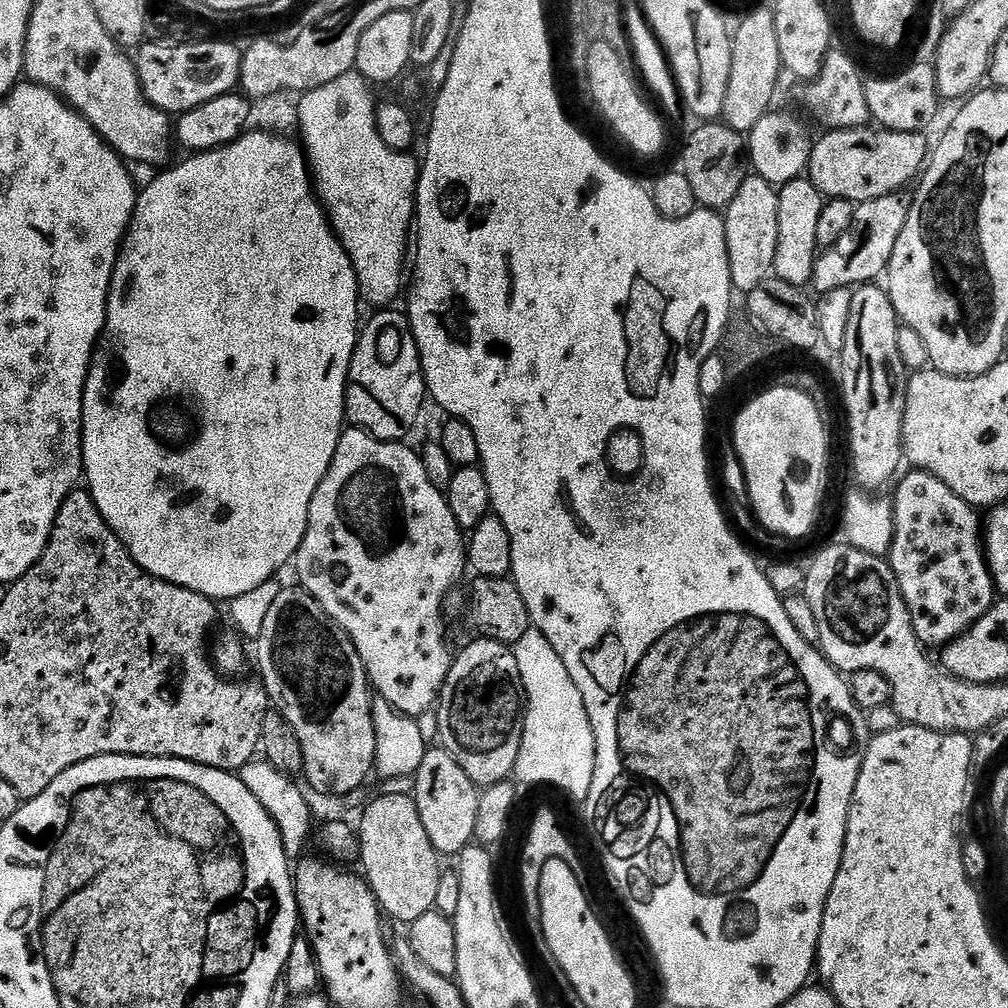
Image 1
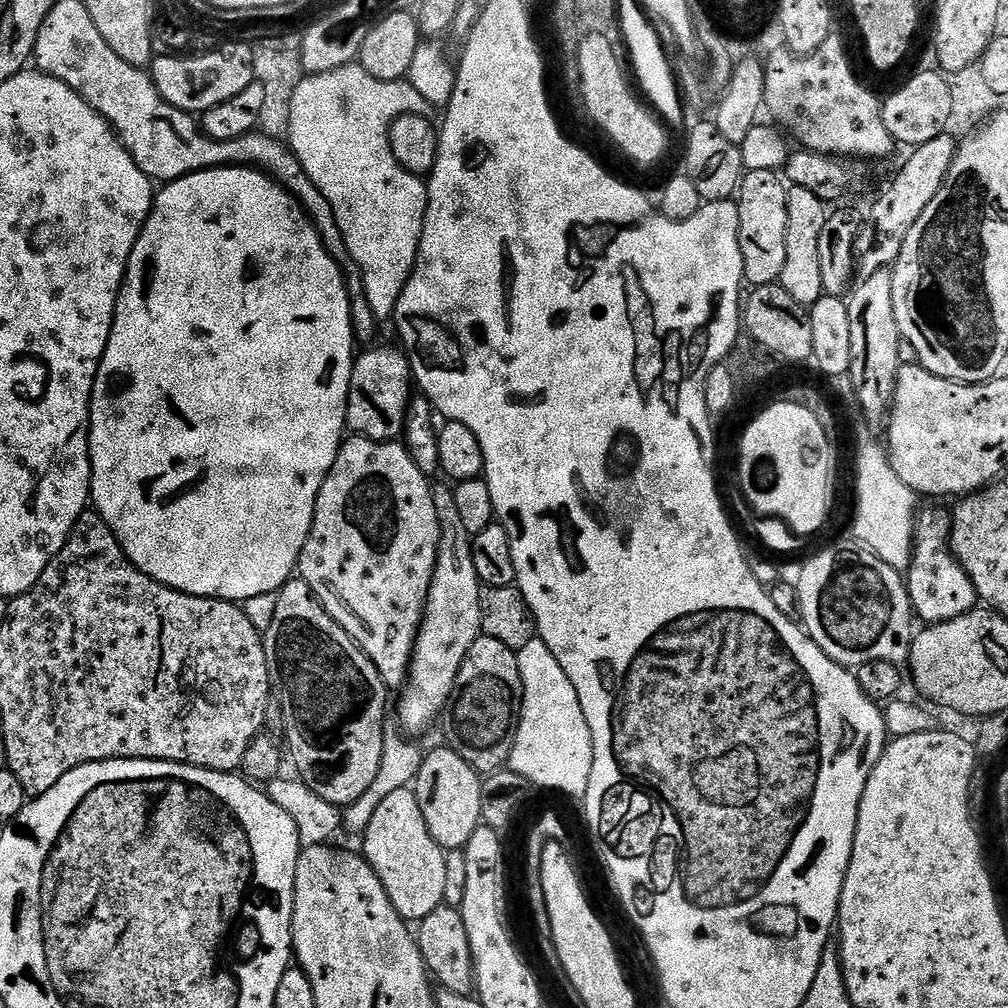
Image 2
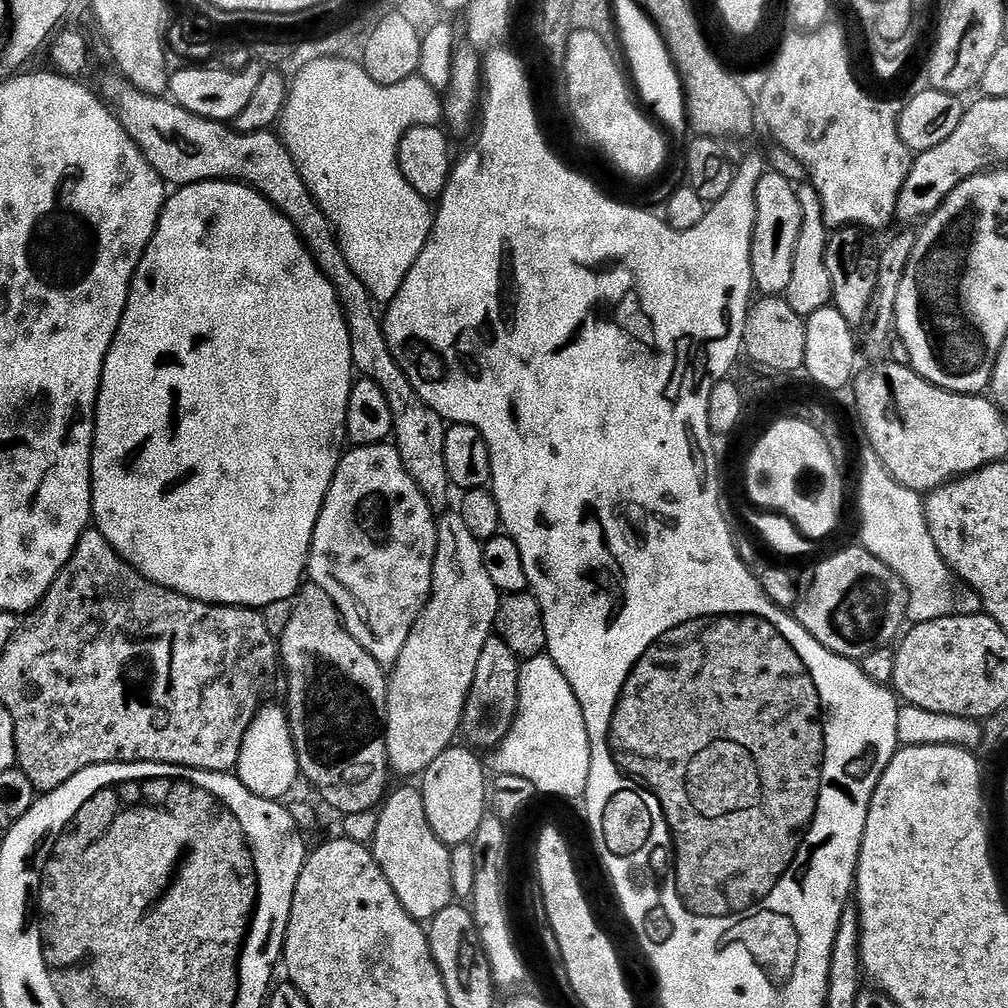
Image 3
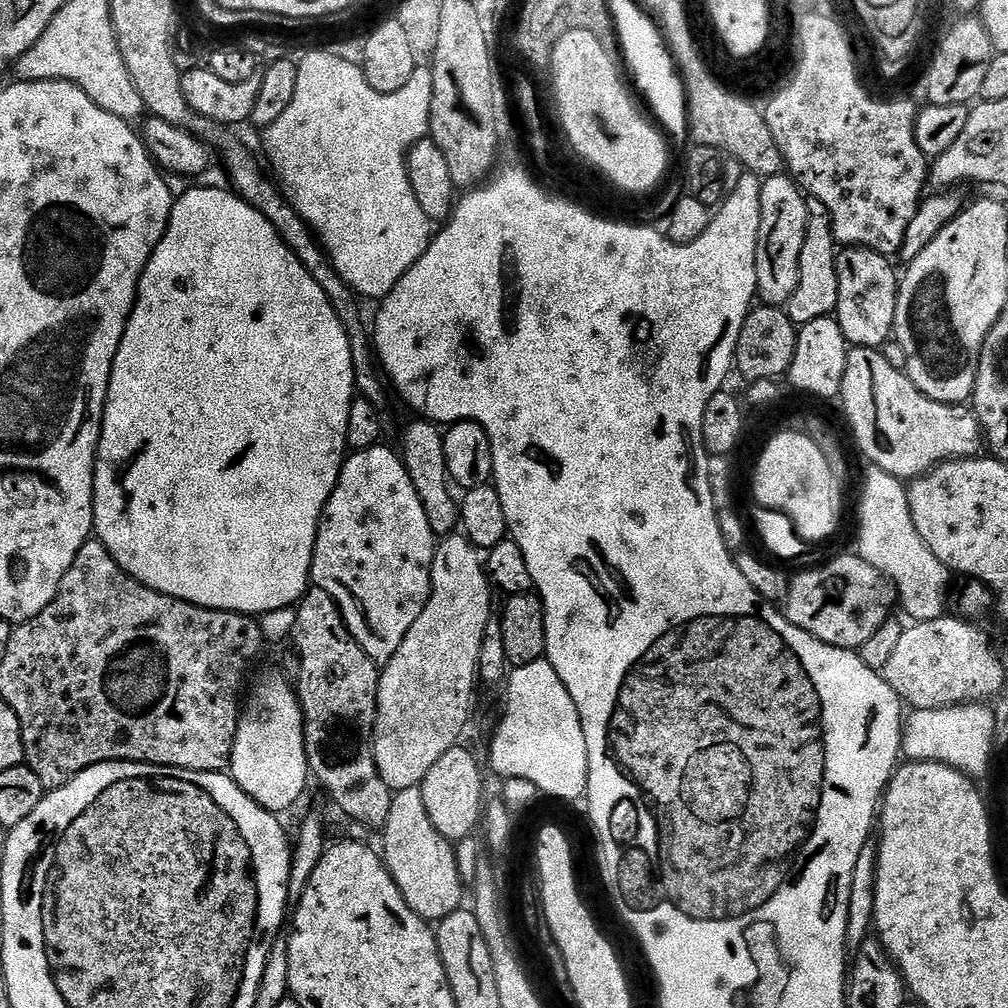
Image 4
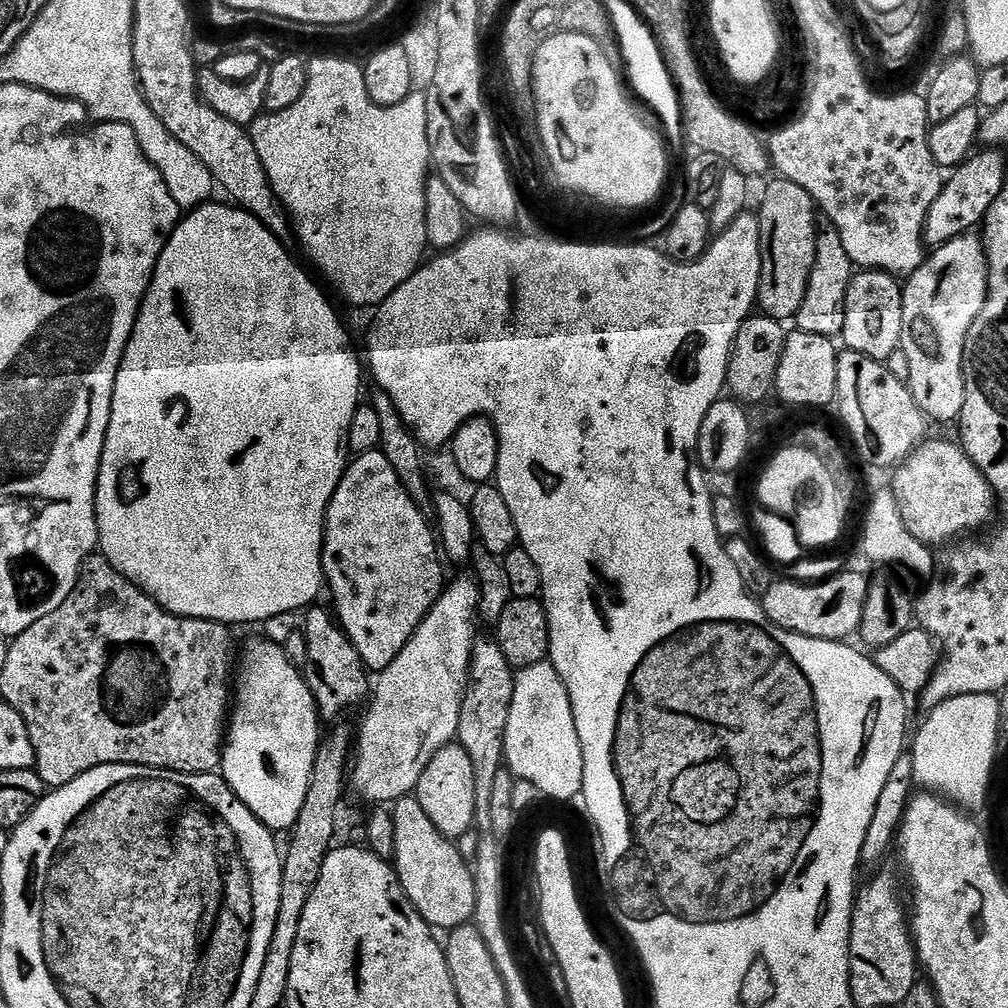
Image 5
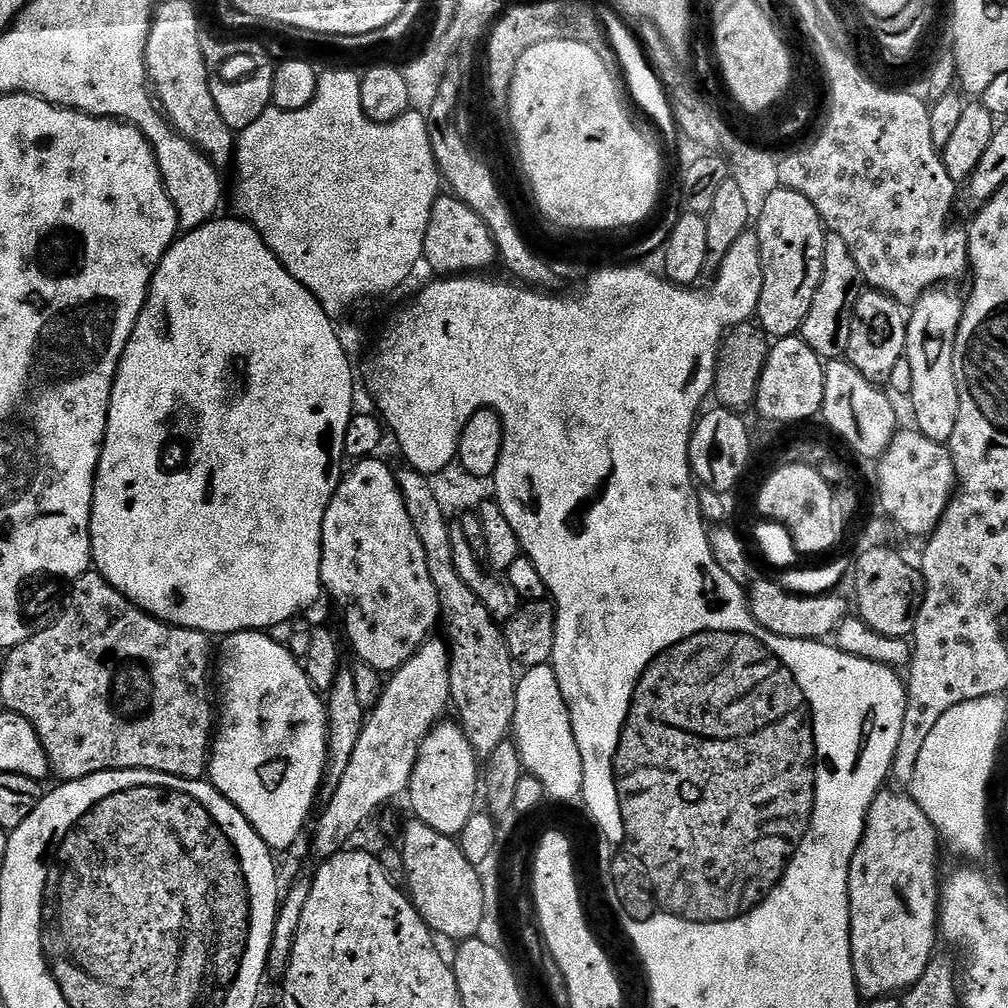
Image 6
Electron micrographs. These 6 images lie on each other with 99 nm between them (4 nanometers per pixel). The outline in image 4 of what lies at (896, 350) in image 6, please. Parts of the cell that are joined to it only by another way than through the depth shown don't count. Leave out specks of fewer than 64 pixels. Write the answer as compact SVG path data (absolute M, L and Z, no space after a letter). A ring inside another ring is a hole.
M841 247L836 253L836 269L838 270L838 306L834 313L834 319L840 323L840 329L849 345L857 348L878 348L894 336L896 327L896 296L900 292L900 280L898 272L892 269L893 261L883 256L881 252L875 252L869 248Z

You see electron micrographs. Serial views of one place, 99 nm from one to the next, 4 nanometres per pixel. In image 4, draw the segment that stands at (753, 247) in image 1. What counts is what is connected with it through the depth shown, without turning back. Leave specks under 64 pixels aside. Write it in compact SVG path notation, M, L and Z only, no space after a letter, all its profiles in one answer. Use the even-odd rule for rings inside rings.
M788 174L767 177L762 183L762 226L756 251L756 290L765 305L787 305L794 290L798 290L807 225L808 201L800 185Z

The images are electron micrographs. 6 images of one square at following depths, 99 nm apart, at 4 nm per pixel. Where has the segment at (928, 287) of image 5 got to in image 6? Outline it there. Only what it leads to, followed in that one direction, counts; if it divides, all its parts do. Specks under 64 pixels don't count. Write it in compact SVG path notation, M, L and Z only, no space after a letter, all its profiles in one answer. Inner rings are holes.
M937 286L931 288L928 292L922 294L922 298L918 298L915 304L911 305L910 315L907 317L908 321L908 333L906 334L906 346L904 347L904 355L910 364L911 377L913 379L913 388L910 393L910 401L912 400L912 416L916 419L914 424L915 431L921 432L926 438L930 438L934 442L938 442L942 445L947 445L951 441L954 434L954 426L958 426L958 382L954 382L954 342L956 341L956 335L958 334L958 326L962 320L962 314L964 313L964 300L956 292L951 292L951 287Z

